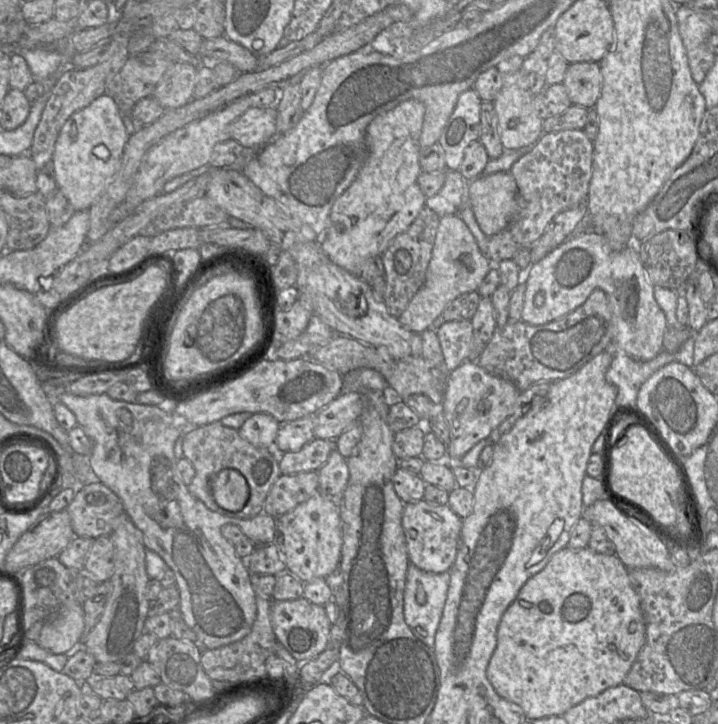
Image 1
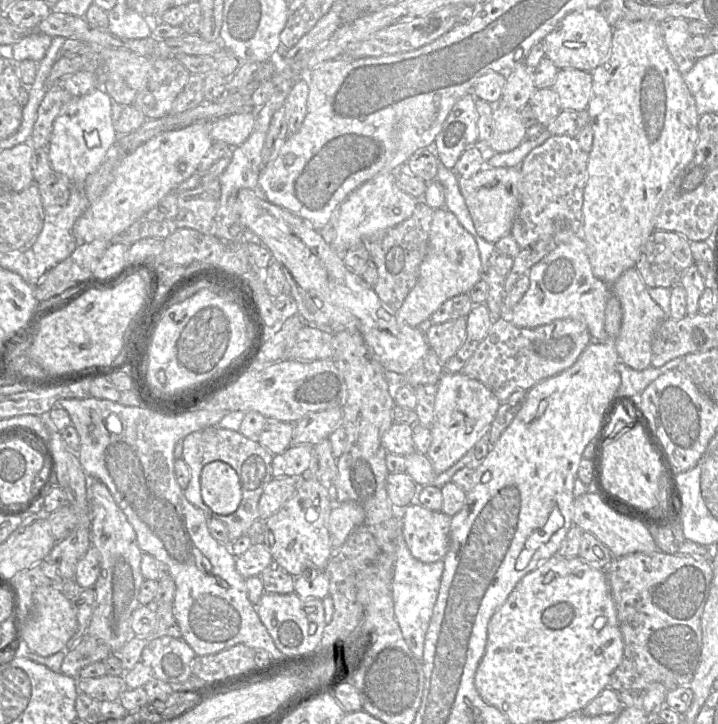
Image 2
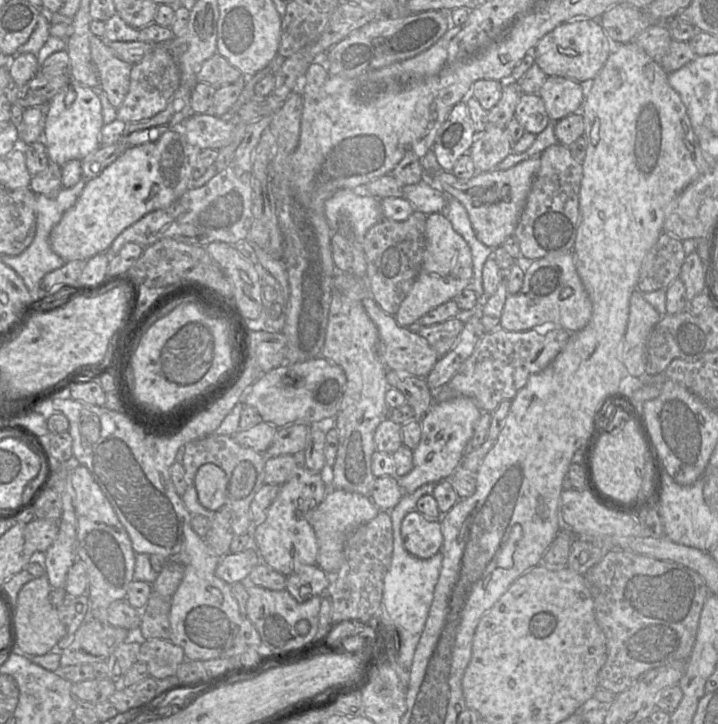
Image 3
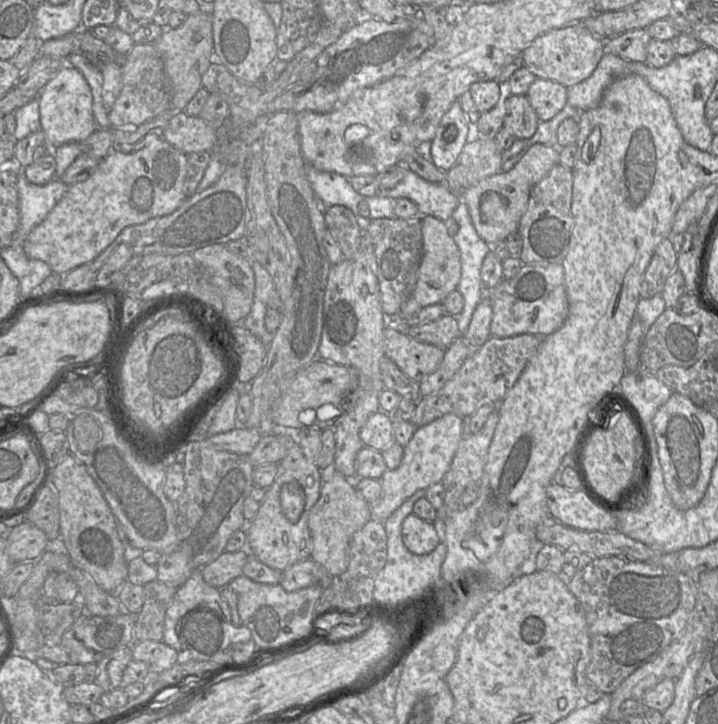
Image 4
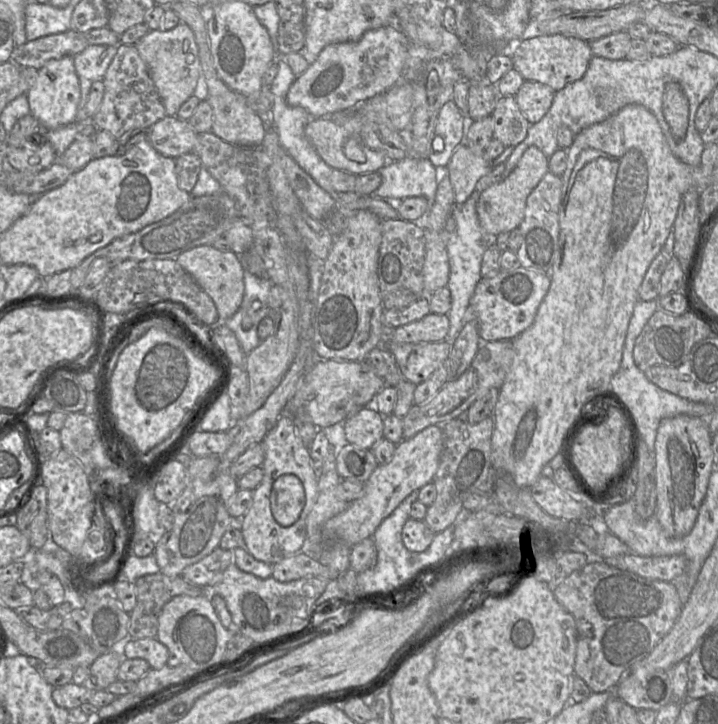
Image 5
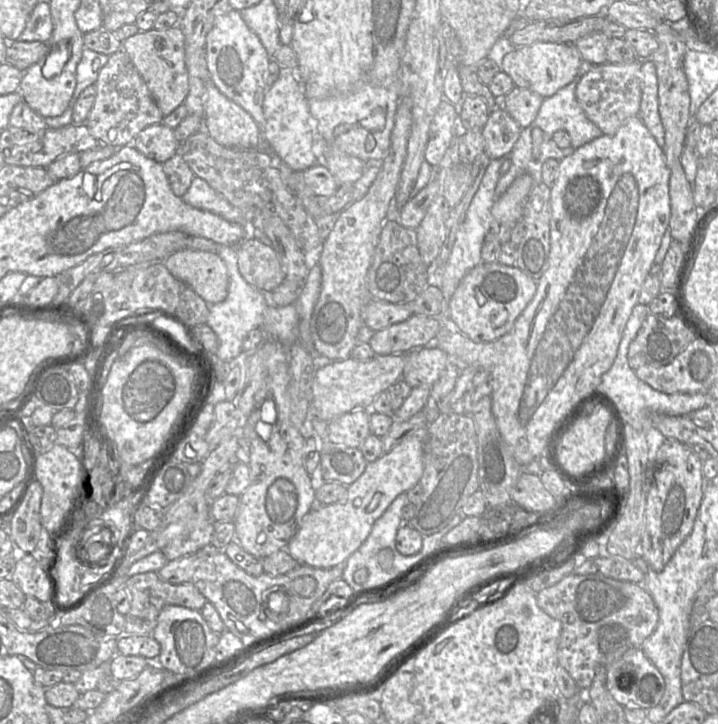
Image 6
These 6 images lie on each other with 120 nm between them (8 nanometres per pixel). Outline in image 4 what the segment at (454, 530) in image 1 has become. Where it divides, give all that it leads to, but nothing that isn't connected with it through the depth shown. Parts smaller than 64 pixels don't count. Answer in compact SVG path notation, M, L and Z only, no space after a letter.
M410 514L402 524L402 538L406 548L422 556L431 553L440 542L444 542L444 523L429 522Z

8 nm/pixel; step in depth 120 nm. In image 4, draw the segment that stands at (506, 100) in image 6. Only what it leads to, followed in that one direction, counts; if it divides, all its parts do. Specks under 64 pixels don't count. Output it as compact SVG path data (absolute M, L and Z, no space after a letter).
M536 78L526 97L540 121L547 121L558 114L567 102L566 86L548 79Z

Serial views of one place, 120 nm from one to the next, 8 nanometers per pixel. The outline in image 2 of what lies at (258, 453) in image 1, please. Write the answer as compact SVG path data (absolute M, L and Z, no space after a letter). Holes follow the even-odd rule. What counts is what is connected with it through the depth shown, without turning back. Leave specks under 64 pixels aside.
M216 426L192 432L183 439L182 459L190 470L190 480L184 490L186 499L194 506L200 508L209 518L219 520L228 529L229 543L243 535L247 535L255 521L259 519L258 504L266 485L273 479L272 459L273 455L258 441L253 441L243 436L239 431L233 431ZM222 461L229 464L237 473L241 490L242 500L238 509L230 515L220 515L204 503L201 496L200 477L205 465Z

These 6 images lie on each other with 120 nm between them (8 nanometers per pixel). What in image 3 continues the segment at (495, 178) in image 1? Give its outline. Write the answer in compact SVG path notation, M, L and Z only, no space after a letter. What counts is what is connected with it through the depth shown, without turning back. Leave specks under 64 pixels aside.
M536 154L510 169L476 173L466 181L459 180L452 172L443 169L434 175L426 174L424 180L431 186L438 187L447 197L457 199L465 207L477 239L496 249L514 235L540 165L540 154Z

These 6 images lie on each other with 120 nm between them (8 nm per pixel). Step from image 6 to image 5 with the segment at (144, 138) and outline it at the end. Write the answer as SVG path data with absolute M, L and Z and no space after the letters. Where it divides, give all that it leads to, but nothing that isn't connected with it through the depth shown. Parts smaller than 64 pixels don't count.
M165 116L147 130L145 138L158 153L176 159L193 151L198 134L188 121Z

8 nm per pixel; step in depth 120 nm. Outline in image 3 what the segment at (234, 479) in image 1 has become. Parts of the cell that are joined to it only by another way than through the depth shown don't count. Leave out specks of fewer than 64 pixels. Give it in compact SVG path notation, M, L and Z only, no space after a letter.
M215 464L202 465L195 475L195 488L200 503L208 510L217 510L225 502L227 477Z

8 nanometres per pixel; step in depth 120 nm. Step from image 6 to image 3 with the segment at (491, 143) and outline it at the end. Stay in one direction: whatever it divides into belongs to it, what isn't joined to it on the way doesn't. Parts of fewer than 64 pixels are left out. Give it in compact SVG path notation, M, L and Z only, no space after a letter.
M522 94L514 117L526 132L535 135L541 133L551 122L539 94Z

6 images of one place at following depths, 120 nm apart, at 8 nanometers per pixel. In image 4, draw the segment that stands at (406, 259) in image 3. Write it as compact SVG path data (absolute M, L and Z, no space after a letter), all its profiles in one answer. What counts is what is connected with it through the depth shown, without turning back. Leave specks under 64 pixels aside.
M422 216L409 219L378 218L371 221L364 233L371 238L374 247L382 311L387 318L398 317L417 283L417 272L423 257Z

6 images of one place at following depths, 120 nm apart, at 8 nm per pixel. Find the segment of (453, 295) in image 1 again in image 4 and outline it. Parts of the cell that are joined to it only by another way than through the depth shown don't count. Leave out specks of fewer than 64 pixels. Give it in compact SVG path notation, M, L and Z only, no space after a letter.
M422 216L422 237L423 257L417 272L416 287L410 299L400 310L399 317L404 321L426 306L442 303L450 292L457 289L461 277L460 251L454 242L453 237L449 235L445 222L433 216Z

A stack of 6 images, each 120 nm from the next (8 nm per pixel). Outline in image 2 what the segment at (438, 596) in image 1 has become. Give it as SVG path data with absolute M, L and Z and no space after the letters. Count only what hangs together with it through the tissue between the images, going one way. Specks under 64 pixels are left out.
M401 534L392 582L394 614L410 651L418 660L423 658L425 635L439 593L443 571L443 560L423 563L414 558Z

